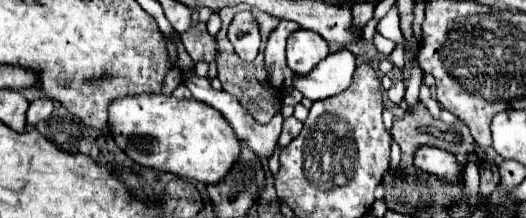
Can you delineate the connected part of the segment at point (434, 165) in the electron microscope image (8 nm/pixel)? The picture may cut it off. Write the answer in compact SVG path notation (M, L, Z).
M421 147L417 151L415 167L423 169L427 173L435 173L437 177L441 177L451 187L457 185L455 177L461 173L461 167L457 165L457 161L451 153L441 151L441 149L433 149L433 147Z

